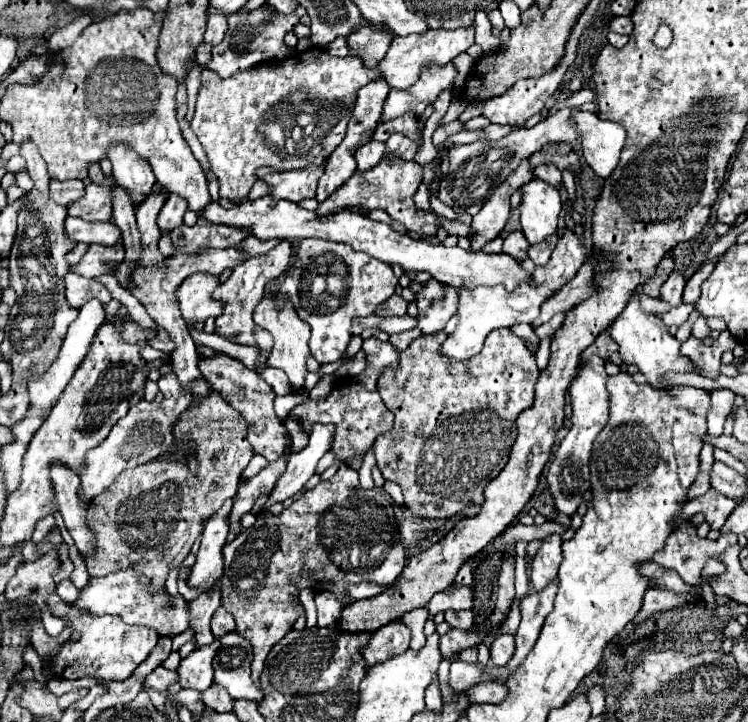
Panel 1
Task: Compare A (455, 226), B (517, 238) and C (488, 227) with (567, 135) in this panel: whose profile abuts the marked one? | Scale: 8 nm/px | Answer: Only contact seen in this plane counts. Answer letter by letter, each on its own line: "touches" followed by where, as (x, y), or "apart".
A: touches (465, 213)
B: apart
C: touches (498, 185)

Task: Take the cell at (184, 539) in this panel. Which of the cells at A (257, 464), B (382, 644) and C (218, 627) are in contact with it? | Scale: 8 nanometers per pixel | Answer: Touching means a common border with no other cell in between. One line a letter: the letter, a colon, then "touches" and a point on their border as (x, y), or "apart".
A: touches (245, 468)
B: apart
C: apart

